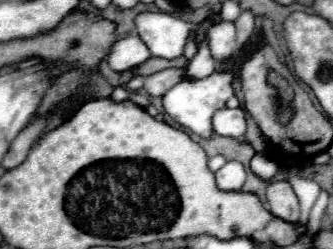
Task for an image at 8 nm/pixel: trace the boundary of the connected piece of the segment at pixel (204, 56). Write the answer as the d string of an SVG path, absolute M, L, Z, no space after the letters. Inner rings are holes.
M203 37L199 43L197 55L190 60L185 70L185 76L191 79L203 79L203 77L209 77L215 69L217 69L217 61L211 57L207 37Z

